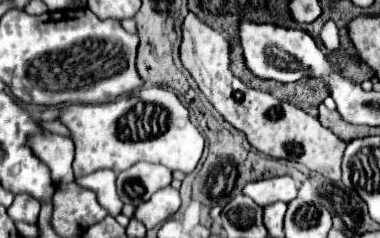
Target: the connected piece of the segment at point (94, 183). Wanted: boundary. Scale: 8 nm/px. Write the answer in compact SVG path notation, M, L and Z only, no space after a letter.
M92 172L88 176L76 178L78 186L84 186L86 190L92 190L98 194L100 206L110 214L118 216L122 210L122 200L116 194L116 174L110 172Z

